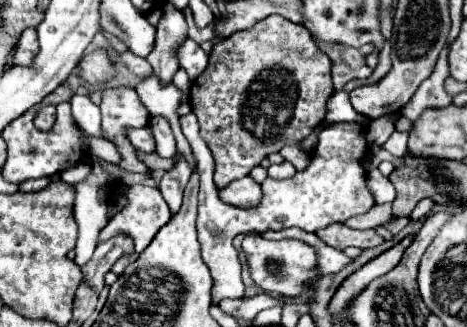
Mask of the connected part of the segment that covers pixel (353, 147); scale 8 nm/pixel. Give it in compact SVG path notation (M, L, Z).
M194 114L180 118L182 132L190 142L192 154L196 158L196 170L200 176L200 206L198 206L198 242L202 246L202 260L210 268L214 286L212 286L212 304L220 304L224 298L240 300L244 298L244 284L240 278L238 252L232 246L232 238L242 232L254 232L252 228L290 228L298 226L306 232L318 232L336 222L344 222L352 216L364 214L374 206L372 194L366 188L366 170L360 160L366 158L368 142L364 138L362 124L334 124L320 132L320 142L314 150L314 156L304 172L296 172L288 180L266 178L262 182L262 202L254 208L236 208L224 204L218 198L218 188L212 180L214 160L200 136L200 126Z

